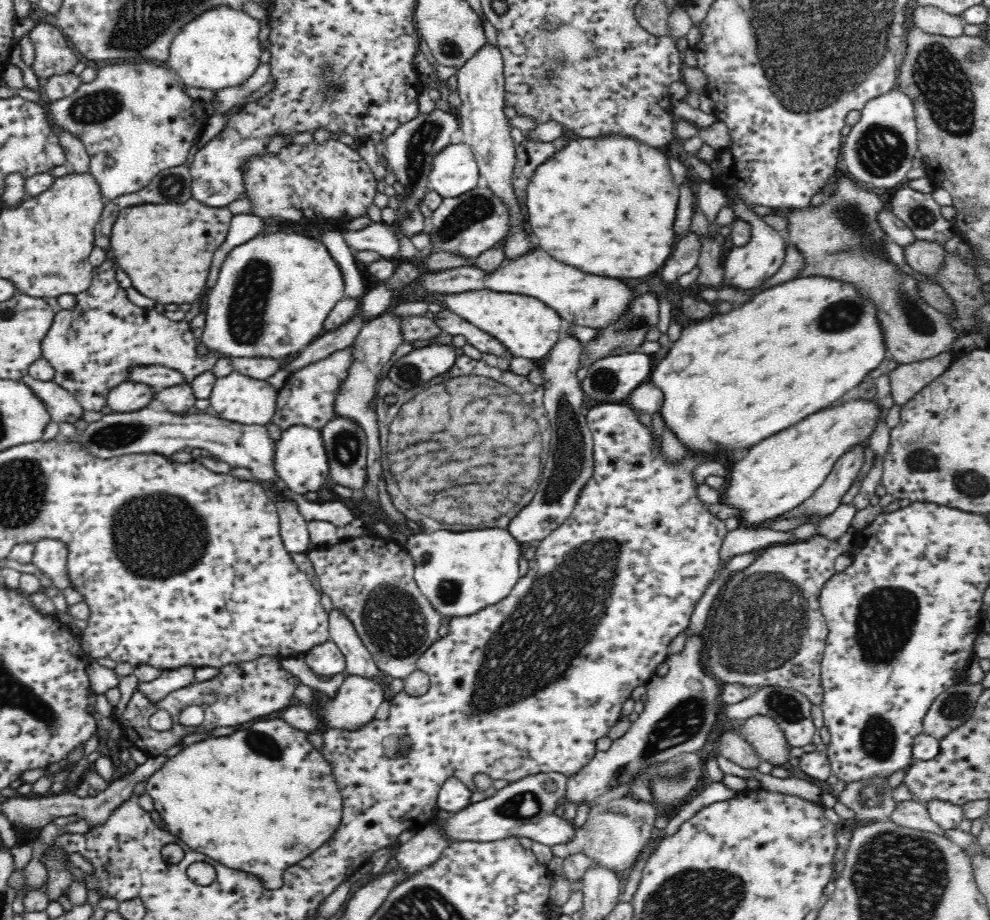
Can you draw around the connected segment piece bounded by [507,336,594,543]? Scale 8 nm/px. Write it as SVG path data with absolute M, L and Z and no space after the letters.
M567 336L556 342L556 346L552 346L546 356L542 384L543 405L551 424L552 436L547 452L549 456L541 470L537 492L530 498L531 504L516 515L507 529L520 543L544 540L567 522L576 509L582 490L594 474L594 435L588 427L586 416L582 414L585 392L576 377L576 371L580 368L580 353L581 342Z

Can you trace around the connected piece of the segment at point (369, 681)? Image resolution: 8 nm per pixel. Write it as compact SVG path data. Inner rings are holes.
M349 674L342 682L336 698L321 713L322 723L328 724L330 729L346 729L355 731L367 722L375 719L376 711L380 704L386 701L386 684L382 677L364 677L356 674Z

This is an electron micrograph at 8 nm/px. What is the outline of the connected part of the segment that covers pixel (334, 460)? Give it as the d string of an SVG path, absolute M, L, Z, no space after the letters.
M335 414L319 431L328 457L330 478L338 485L361 489L366 478L368 439L360 423Z

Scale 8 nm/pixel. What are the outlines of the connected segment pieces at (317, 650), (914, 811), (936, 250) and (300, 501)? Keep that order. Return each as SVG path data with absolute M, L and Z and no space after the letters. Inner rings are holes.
M328 640L321 646L316 646L310 650L305 656L306 664L317 674L323 678L340 674L346 671L346 658L340 651L340 648Z
M922 800L898 801L891 814L890 820L909 829L921 830L942 835L940 828L929 815L926 802Z
M915 240L902 247L906 264L928 277L932 277L942 264L945 248L941 244Z
M281 486L282 496L284 496L286 501L291 501L298 506L300 506L300 513L306 521L310 520L324 520L325 522L330 522L336 528L345 528L356 521L355 516L352 512L342 504L341 501L338 502L306 502L306 498L302 498L300 494L292 492L287 486Z

